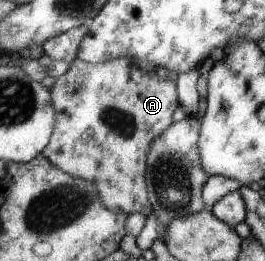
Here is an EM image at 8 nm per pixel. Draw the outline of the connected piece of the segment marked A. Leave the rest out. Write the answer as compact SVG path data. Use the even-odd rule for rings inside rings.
M117 57L97 64L75 58L67 72L55 78L51 90L56 124L50 144L42 153L59 170L94 182L108 209L123 214L139 212L148 218L153 203L146 185L146 156L150 144L173 123L171 117L180 104L176 82L168 77L161 80L157 73L144 73L133 57Z

